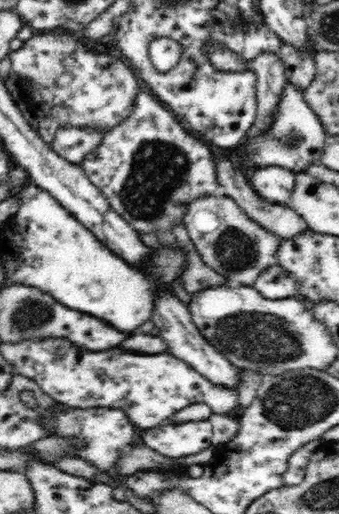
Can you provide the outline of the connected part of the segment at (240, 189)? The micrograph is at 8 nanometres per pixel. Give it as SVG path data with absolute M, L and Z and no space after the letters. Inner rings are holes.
M216 155L214 161L216 162L216 176L218 176L220 187L219 193L231 197L241 210L244 210L244 213L246 213L250 219L284 240L291 240L293 237L309 230L306 220L288 205L270 204L268 201L263 200L263 197L260 197L256 193L252 184L246 179L246 173L242 172L239 168L236 168L228 157Z

